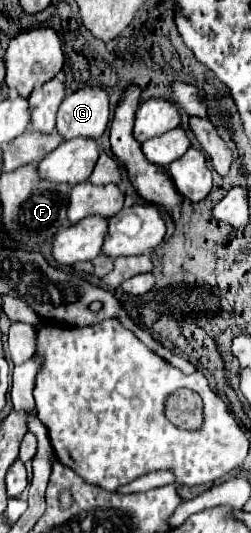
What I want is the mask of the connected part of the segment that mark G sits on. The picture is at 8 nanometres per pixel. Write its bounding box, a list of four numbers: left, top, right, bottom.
[57,87,109,139]

